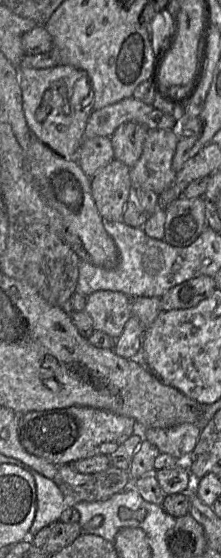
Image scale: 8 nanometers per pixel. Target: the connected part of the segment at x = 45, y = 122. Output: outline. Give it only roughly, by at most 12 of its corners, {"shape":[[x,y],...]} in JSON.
{"shape":[[17,70],[32,135],[76,159],[92,112],[86,72]]}

